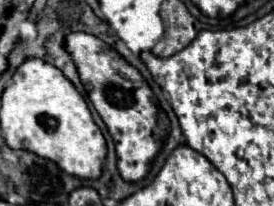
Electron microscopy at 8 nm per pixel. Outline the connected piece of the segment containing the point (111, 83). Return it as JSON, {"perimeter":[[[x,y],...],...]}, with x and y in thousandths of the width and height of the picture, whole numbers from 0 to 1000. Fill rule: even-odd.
{"perimeter":[[[255,160],[241,180],[241,238],[263,267],[292,383],[343,500],[358,558],[387,597],[431,752],[431,830],[453,879],[518,879],[555,801],[555,772],[591,723],[591,684],[569,665],[562,626],[577,607],[577,519],[562,500],[562,451],[533,383],[496,325],[482,325],[431,248],[321,160]]]}

